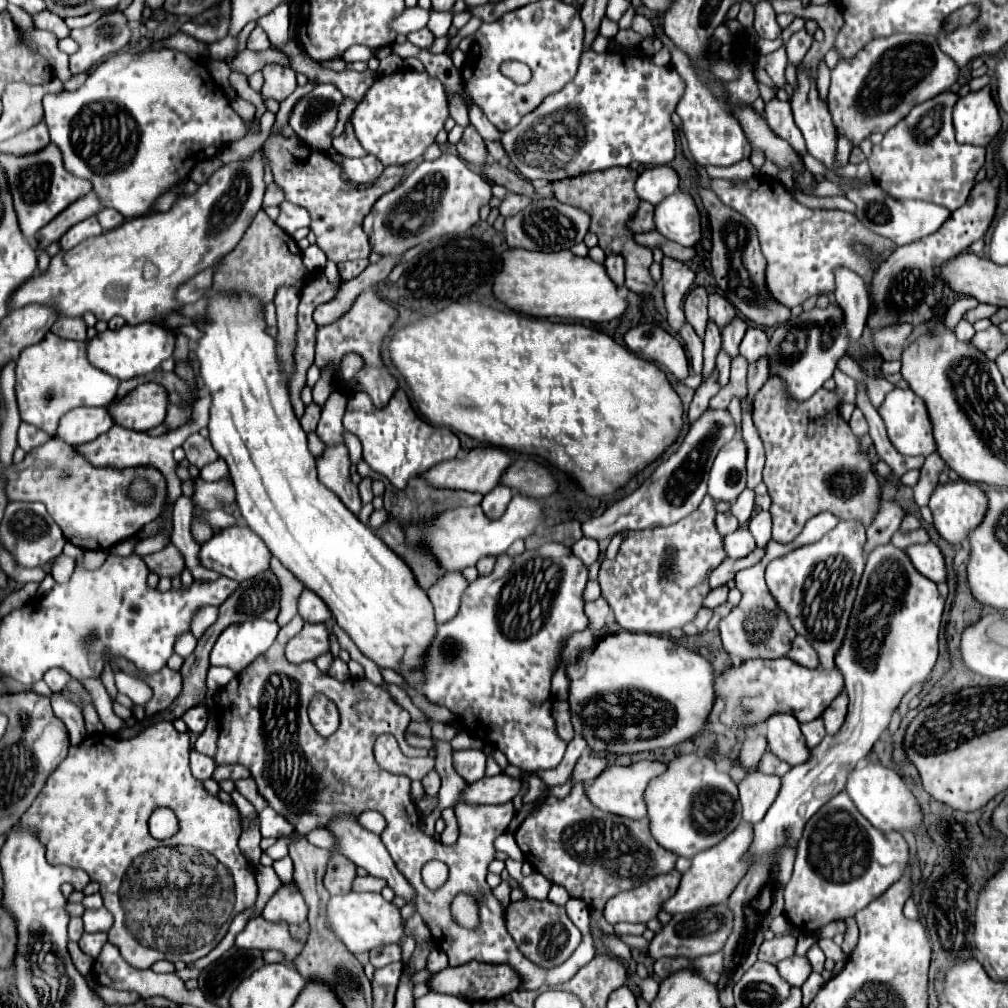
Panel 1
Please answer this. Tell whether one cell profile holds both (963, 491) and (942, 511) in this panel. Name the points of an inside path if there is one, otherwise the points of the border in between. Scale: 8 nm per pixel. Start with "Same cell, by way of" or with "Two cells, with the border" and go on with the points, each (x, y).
Same cell, by way of (952, 498)

